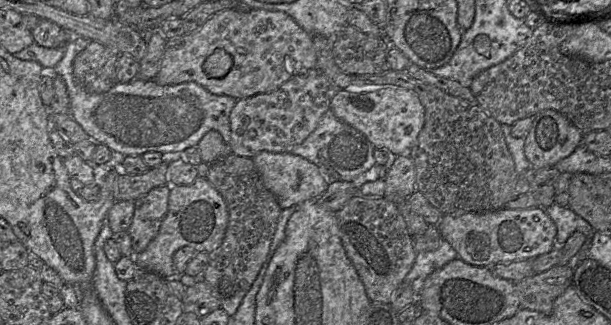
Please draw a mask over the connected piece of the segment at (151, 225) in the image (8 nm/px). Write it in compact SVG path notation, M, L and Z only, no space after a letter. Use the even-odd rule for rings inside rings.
M171 185L158 186L135 200L135 210L128 234L135 254L143 252L157 235L168 212Z

